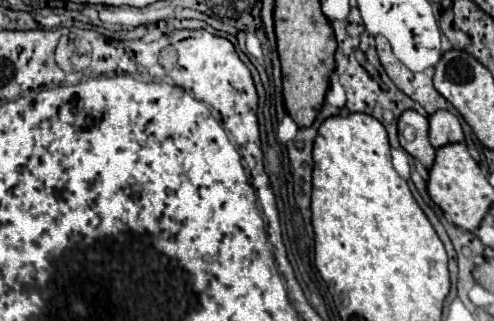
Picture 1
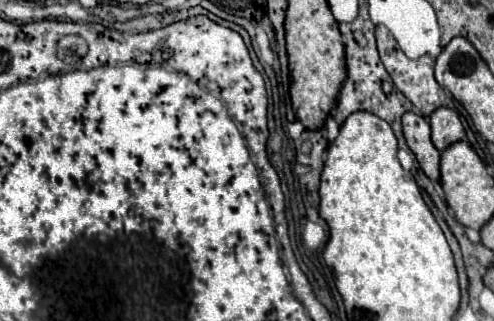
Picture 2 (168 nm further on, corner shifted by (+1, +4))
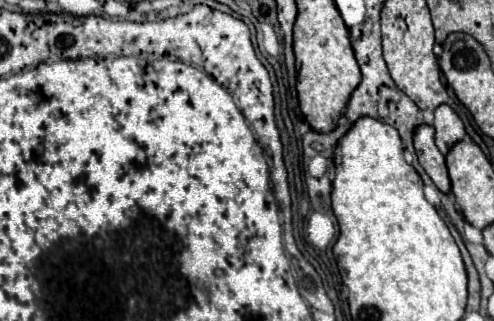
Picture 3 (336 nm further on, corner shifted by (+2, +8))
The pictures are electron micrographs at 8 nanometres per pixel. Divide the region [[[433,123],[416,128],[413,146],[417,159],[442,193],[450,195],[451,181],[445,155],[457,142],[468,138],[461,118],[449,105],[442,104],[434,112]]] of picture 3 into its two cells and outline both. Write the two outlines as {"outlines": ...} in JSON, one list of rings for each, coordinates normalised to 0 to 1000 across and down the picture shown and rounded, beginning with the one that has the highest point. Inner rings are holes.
{"outlines":[[[[895,324],[879,349],[872,393],[881,402],[881,449],[897,483],[923,452],[925,442],[947,430],[933,368],[909,327]]],[[[854,386],[842,399],[836,455],[844,495],[870,548],[874,567],[895,601],[911,607],[913,564],[903,520],[901,483],[887,467],[881,449],[881,402],[877,393]]]]}

